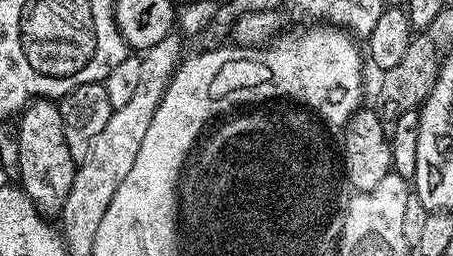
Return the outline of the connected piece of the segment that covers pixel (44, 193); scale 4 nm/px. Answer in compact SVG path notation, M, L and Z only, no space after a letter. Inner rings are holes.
M33 98L21 109L21 121L17 124L17 172L21 175L19 187L29 193L31 202L43 214L60 213L67 202L67 194L71 192L71 182L77 173L78 161L67 146L67 134L63 130L63 114L60 107L49 98Z

